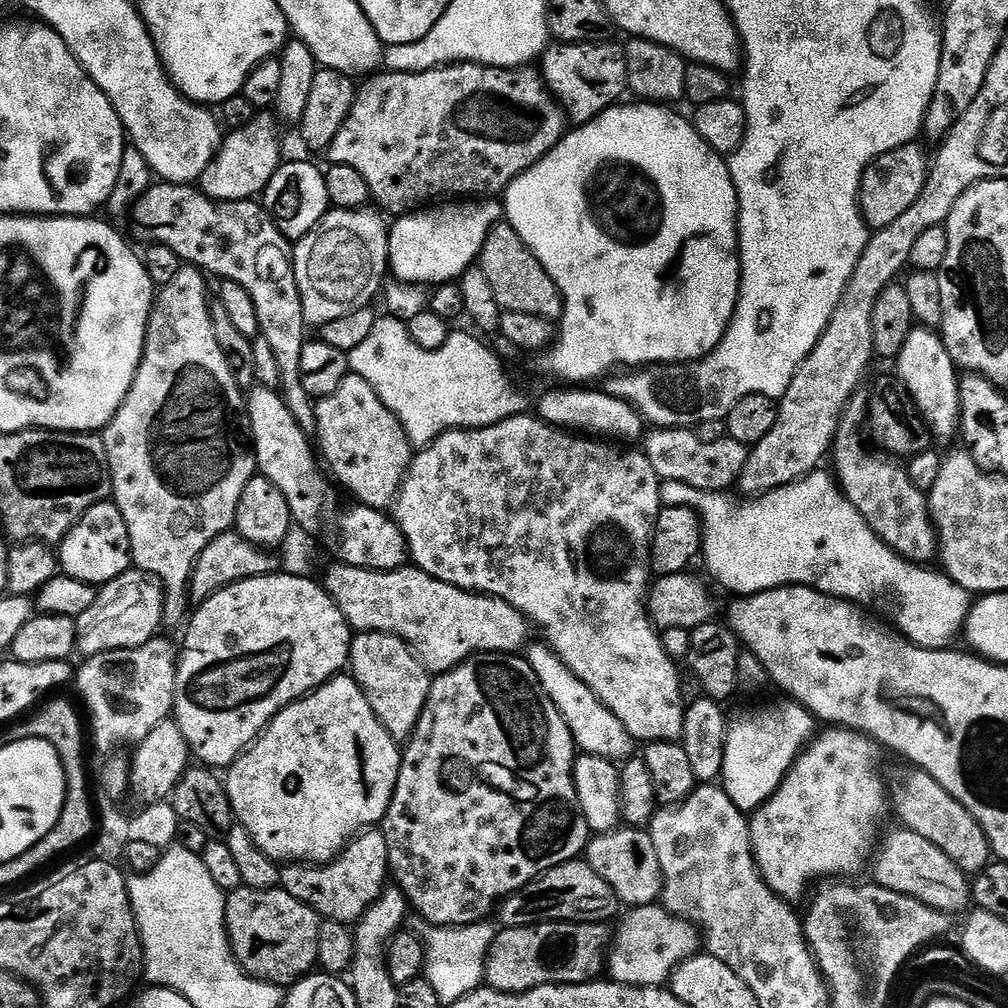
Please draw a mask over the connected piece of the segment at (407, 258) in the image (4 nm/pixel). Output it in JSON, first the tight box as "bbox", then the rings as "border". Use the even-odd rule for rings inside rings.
{"bbox":[388,198,504,286],"border":[[[496,198],[475,202],[448,202],[445,208],[425,206],[401,216],[391,225],[388,241],[391,275],[402,283],[419,286],[451,284],[479,261],[480,251],[495,224],[501,223],[504,205]]]}

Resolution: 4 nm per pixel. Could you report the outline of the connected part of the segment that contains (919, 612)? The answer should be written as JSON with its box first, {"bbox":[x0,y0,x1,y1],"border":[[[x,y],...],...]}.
{"bbox":[660,470,974,652],"border":[[[817,470],[811,472],[809,476],[803,476],[801,480],[795,480],[793,484],[782,486],[773,492],[765,492],[763,496],[757,496],[749,499],[748,504],[739,504],[728,492],[703,492],[702,490],[694,490],[690,486],[686,486],[682,482],[663,481],[660,485],[660,502],[664,506],[686,506],[693,508],[700,516],[700,521],[704,523],[704,547],[702,549],[702,564],[708,567],[708,572],[725,588],[728,592],[736,592],[737,597],[743,598],[753,596],[759,592],[766,590],[774,590],[775,588],[790,588],[793,584],[798,586],[806,586],[818,590],[824,596],[837,596],[840,600],[850,600],[853,602],[864,602],[860,600],[893,600],[896,603],[896,624],[901,637],[907,639],[909,644],[917,644],[920,648],[925,648],[931,652],[942,652],[953,647],[955,640],[961,639],[964,623],[970,614],[974,603],[973,593],[966,591],[962,586],[958,586],[956,582],[945,576],[943,571],[935,570],[931,572],[931,567],[914,564],[912,561],[902,558],[890,546],[883,544],[878,538],[878,534],[874,534],[874,530],[870,530],[870,526],[862,518],[862,514],[858,514],[858,510],[854,510],[852,503],[846,499],[844,493],[840,491],[835,479],[827,471]]]}

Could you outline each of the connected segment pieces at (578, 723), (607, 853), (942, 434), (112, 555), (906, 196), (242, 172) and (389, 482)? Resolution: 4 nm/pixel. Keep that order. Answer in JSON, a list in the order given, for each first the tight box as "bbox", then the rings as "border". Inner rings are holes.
[{"bbox":[526,643,634,762],"border":[[[529,643],[526,648],[526,659],[529,666],[538,674],[538,682],[542,682],[542,690],[554,702],[554,706],[562,714],[566,726],[572,731],[572,738],[581,753],[590,756],[601,756],[613,762],[623,762],[633,755],[634,741],[632,735],[618,722],[618,718],[578,679],[572,671],[561,662],[559,656],[547,643]]]},{"bbox":[586,826,664,909],"border":[[[621,826],[612,832],[593,835],[586,849],[586,862],[610,882],[610,890],[629,909],[655,904],[664,895],[664,871],[662,862],[658,862],[658,850],[654,850],[651,831]]]},{"bbox":[894,327,960,440],"border":[[[913,327],[894,367],[900,371],[899,383],[912,397],[929,433],[940,440],[955,437],[960,427],[960,380],[956,363],[950,358],[943,339],[931,328]]]},{"bbox":[58,502,133,586],"border":[[[105,502],[90,506],[86,514],[72,527],[70,534],[58,546],[59,571],[63,575],[74,578],[78,582],[86,582],[93,586],[103,586],[118,578],[133,567],[130,530],[126,528],[126,518],[122,518],[122,510],[118,510],[115,502]]]},{"bbox":[859,142,930,229],"border":[[[916,142],[904,144],[901,148],[890,150],[869,162],[868,168],[862,174],[859,202],[860,212],[869,229],[890,226],[890,222],[902,218],[902,214],[906,214],[906,210],[910,210],[910,206],[918,202],[918,194],[922,194],[928,181],[930,167],[930,156],[918,145]]]},{"bbox":[198,114,280,204],"border":[[[257,114],[250,126],[233,128],[223,137],[219,151],[200,175],[198,187],[210,200],[221,204],[239,200],[256,200],[279,170],[280,128],[277,117],[272,114]],[[277,124],[277,125],[276,125]]]},{"bbox":[316,374,414,510],"border":[[[349,374],[342,382],[342,386],[338,386],[338,390],[334,390],[334,394],[322,396],[316,400],[316,436],[318,446],[324,450],[322,452],[322,460],[330,469],[331,475],[349,492],[355,499],[366,505],[367,508],[378,508],[388,510],[395,505],[396,497],[400,494],[402,481],[408,475],[408,468],[412,464],[414,449],[411,442],[408,441],[406,430],[398,422],[398,418],[390,411],[382,402],[382,398],[378,398],[378,394],[370,386],[370,382],[366,382],[366,378]]]}]

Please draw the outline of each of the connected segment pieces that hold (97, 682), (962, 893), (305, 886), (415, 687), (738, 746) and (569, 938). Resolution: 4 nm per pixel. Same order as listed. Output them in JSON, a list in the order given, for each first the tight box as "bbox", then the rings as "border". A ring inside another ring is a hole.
[{"bbox":[74,634,177,752],"border":[[[158,634],[137,648],[114,650],[89,656],[74,672],[74,688],[80,691],[88,712],[92,715],[90,732],[96,735],[96,748],[112,752],[123,744],[136,746],[160,722],[173,715],[176,703],[177,645]]]},{"bbox":[870,827,972,913],"border":[[[901,827],[899,831],[879,841],[870,868],[871,879],[886,890],[914,898],[939,912],[963,913],[972,898],[972,885],[966,873],[954,866],[954,862],[950,862],[950,858],[946,858],[946,854],[942,854],[934,842],[926,842],[926,838],[921,838],[906,827]]]},{"bbox":[280,830,389,926],"border":[[[380,830],[359,833],[328,864],[292,862],[280,869],[280,887],[290,898],[309,904],[324,920],[337,920],[349,926],[364,917],[368,907],[383,894],[389,880],[386,838]]]},{"bbox":[350,632,433,742],"border":[[[356,632],[352,638],[350,674],[358,682],[370,710],[386,726],[386,730],[397,742],[407,741],[422,718],[426,698],[432,689],[433,677],[415,652],[402,638],[385,632]]]},{"bbox":[722,698,818,814],"border":[[[791,698],[781,701],[781,704],[748,708],[728,721],[722,787],[730,802],[745,814],[757,812],[774,795],[800,753],[818,732],[818,721],[811,712]]]},{"bbox":[485,922,610,992],"border":[[[545,922],[497,931],[485,960],[487,987],[499,992],[529,992],[547,984],[586,984],[605,975],[610,928],[603,924]]]}]

